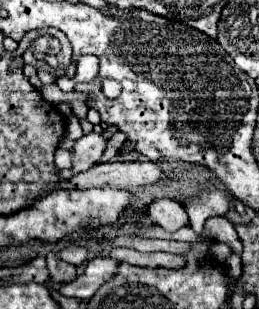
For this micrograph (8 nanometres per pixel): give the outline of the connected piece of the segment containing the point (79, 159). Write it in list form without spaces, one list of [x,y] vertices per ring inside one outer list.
[[[92,132],[88,136],[82,136],[80,140],[74,142],[70,156],[72,156],[72,172],[86,172],[90,170],[94,164],[98,164],[98,160],[102,158],[102,152],[106,148],[106,138]]]

